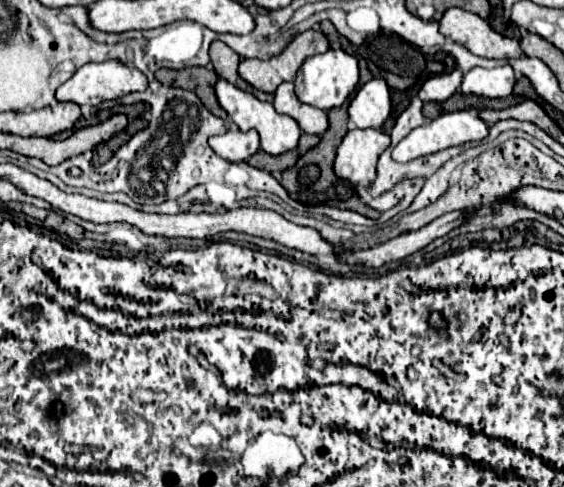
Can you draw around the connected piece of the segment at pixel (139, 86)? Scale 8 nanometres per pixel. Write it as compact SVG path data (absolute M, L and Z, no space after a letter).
M105 61L105 63L87 63L81 69L77 69L77 73L55 91L55 97L57 101L71 101L77 105L99 105L103 101L119 99L133 91L145 91L145 89L147 89L147 77L139 69L127 67L119 61Z

